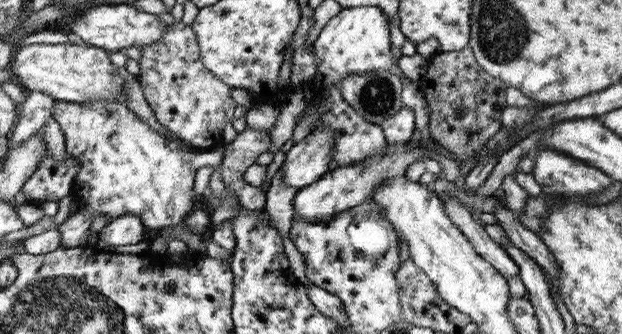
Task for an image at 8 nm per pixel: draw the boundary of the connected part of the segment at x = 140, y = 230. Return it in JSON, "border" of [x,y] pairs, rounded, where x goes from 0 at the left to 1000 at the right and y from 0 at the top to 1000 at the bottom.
{"border":[[[206,641],[183,656],[178,671],[162,692],[162,713],[180,737],[204,737],[230,725],[236,695],[233,659],[219,641]]]}

